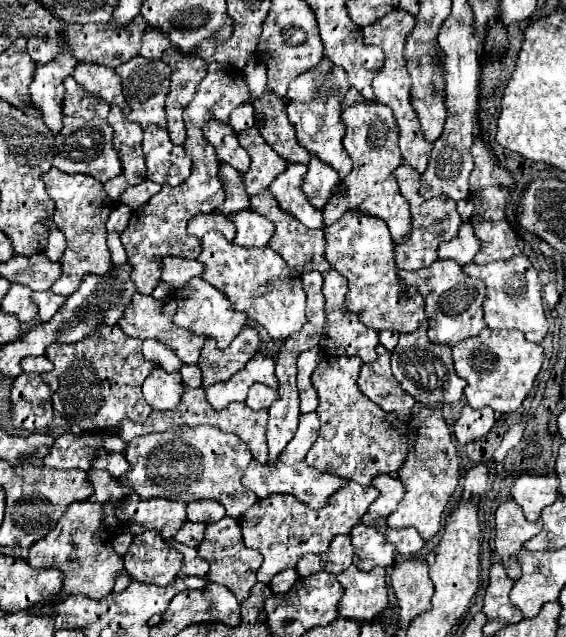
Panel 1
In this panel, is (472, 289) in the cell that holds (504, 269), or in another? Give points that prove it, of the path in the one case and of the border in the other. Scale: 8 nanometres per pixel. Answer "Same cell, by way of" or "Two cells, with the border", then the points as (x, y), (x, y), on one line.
Two cells, with the border (463, 267), (463, 272), (467, 276), (482, 280), (485, 283), (486, 296), (482, 309), (487, 327)

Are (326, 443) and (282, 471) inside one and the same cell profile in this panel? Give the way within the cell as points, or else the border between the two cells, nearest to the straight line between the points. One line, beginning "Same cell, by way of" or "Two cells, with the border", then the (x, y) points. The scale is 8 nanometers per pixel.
Two cells, with the border (315, 411), (320, 420), (320, 430), (317, 441), (307, 452), (307, 464), (313, 466), (318, 471), (347, 479)

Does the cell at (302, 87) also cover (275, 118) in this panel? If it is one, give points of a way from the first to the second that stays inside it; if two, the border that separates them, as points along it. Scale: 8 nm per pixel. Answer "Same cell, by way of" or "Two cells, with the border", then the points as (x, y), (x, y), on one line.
Two cells, with the border (286, 99), (286, 113), (289, 122), (294, 126), (298, 143), (307, 152), (310, 152), (312, 156)

